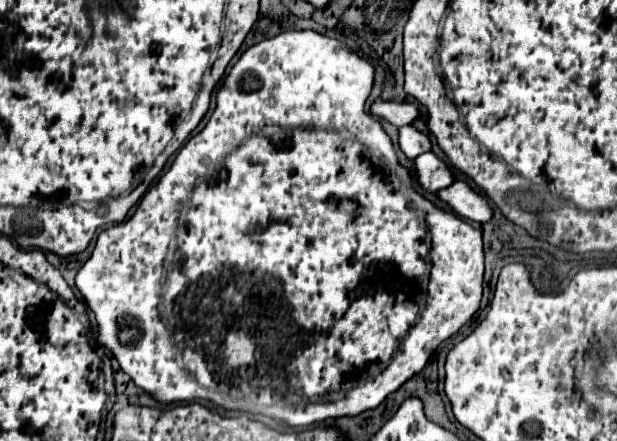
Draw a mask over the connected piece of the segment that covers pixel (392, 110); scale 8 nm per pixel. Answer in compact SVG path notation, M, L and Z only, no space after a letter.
M377 101L371 107L371 111L373 111L373 115L387 119L395 127L411 125L415 119L421 117L421 111L417 109L417 105L411 105L411 103L395 103L395 101L391 101L391 103Z

